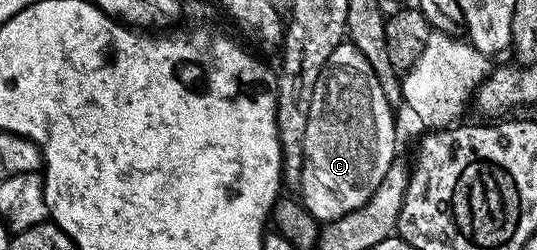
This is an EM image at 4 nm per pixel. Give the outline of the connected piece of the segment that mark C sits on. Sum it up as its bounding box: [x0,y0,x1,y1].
[298,42,398,222]

